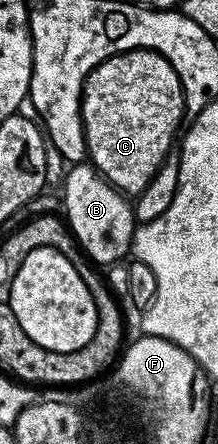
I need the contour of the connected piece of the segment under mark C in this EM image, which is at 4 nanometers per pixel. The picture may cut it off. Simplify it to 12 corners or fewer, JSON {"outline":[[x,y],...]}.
{"outline":[[163,55],[108,57],[82,84],[89,162],[141,195],[185,113]]}

